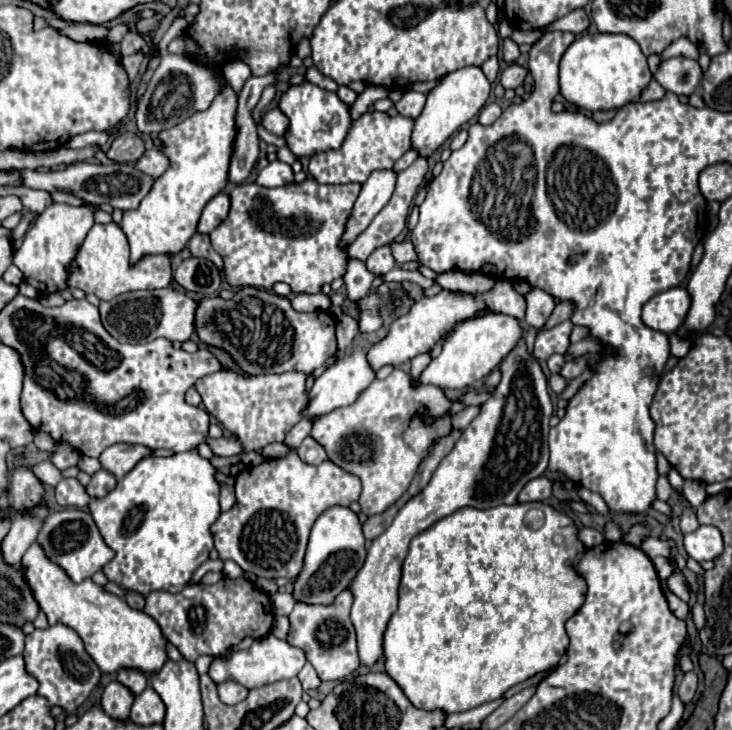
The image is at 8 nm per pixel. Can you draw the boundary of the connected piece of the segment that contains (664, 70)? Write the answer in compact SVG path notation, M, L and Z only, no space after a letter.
M668 58L660 62L658 70L654 72L654 80L658 80L666 92L672 92L676 96L690 96L700 86L702 68L698 60Z

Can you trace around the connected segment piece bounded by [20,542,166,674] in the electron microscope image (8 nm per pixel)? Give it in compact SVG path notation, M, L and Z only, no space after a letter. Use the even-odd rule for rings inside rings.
M34 542L28 548L28 552L22 556L20 570L24 572L24 580L28 580L28 588L32 588L32 596L36 596L40 610L48 616L48 622L60 622L76 630L78 636L84 640L86 652L94 658L102 672L140 668L144 674L152 674L158 672L166 662L166 640L160 632L160 626L148 614L130 608L124 598L106 592L90 578L80 584L72 582L58 564L52 564L52 560L44 556L40 544Z

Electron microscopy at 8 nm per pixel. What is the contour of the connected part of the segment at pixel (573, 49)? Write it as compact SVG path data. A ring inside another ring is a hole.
M584 32L564 52L560 60L560 94L582 110L610 110L622 108L638 100L640 90L652 80L646 56L640 46L626 34Z

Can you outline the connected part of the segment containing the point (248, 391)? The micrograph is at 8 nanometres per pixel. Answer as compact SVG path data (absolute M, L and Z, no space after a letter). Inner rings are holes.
M220 370L200 378L196 390L202 396L206 412L242 440L244 452L250 452L274 442L284 442L286 434L304 418L304 408L308 406L306 378L304 372L242 376L230 370Z

